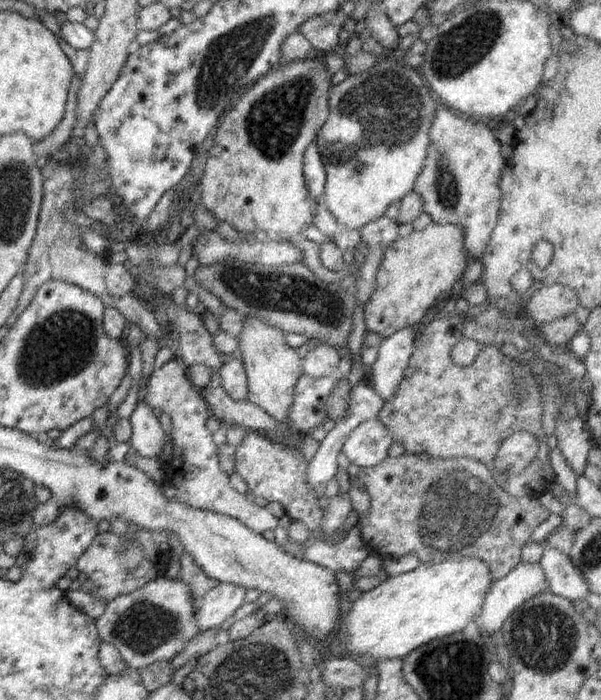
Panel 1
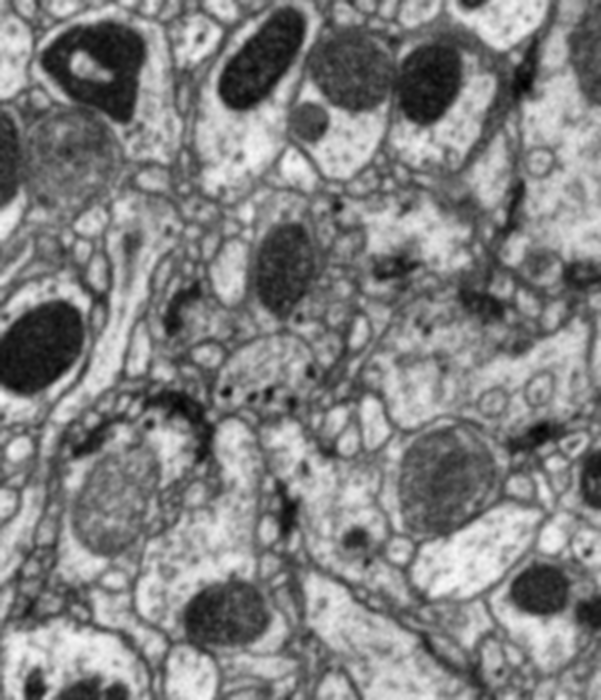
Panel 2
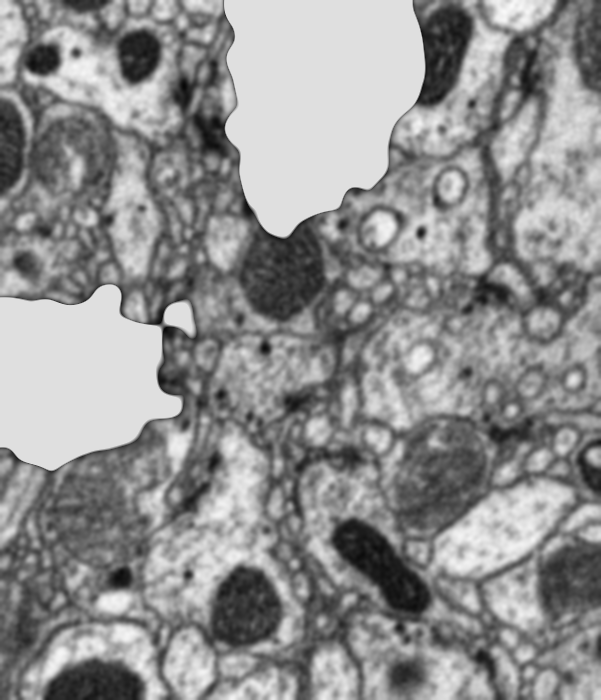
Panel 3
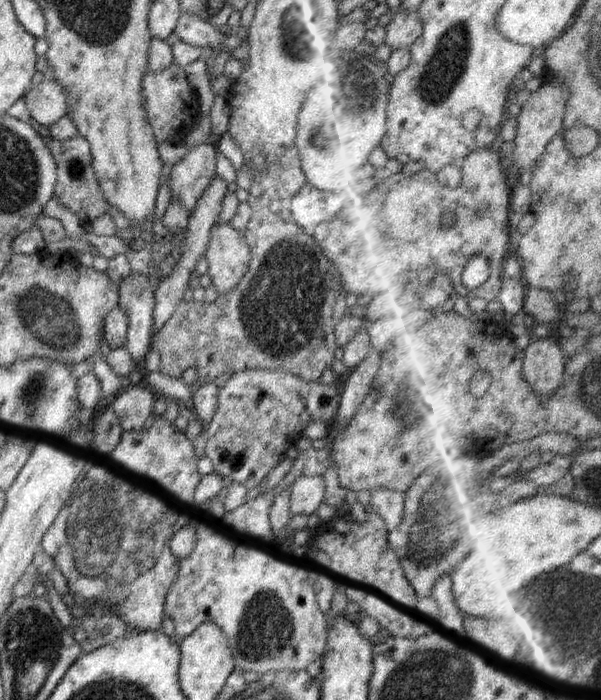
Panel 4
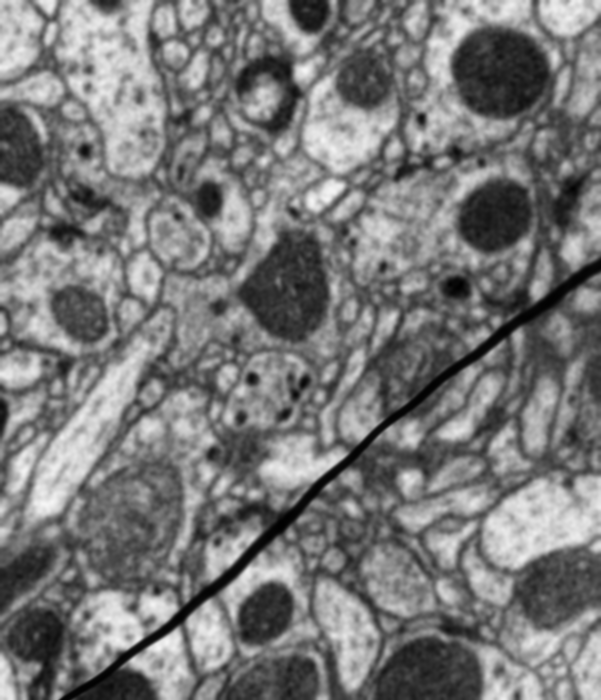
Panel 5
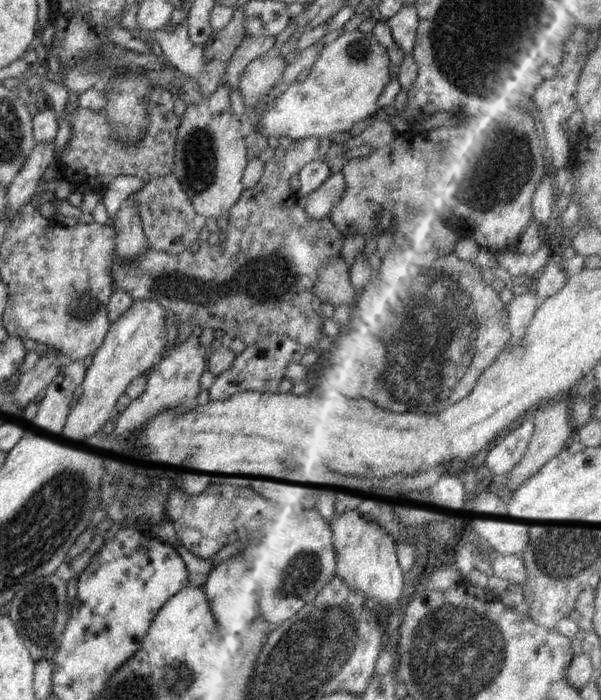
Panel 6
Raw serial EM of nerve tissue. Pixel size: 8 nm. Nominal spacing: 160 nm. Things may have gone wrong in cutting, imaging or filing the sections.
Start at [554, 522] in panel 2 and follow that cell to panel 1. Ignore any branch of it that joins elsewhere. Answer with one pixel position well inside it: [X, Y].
[525, 581]

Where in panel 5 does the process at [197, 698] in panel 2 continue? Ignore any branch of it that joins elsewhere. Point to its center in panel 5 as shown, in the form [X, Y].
[211, 640]

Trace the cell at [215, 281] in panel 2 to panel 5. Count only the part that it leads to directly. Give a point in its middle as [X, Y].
[220, 194]

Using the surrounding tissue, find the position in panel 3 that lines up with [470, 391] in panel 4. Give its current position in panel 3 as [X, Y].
[469, 361]

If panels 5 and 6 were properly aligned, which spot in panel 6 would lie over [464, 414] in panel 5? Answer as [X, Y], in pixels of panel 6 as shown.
[483, 397]

